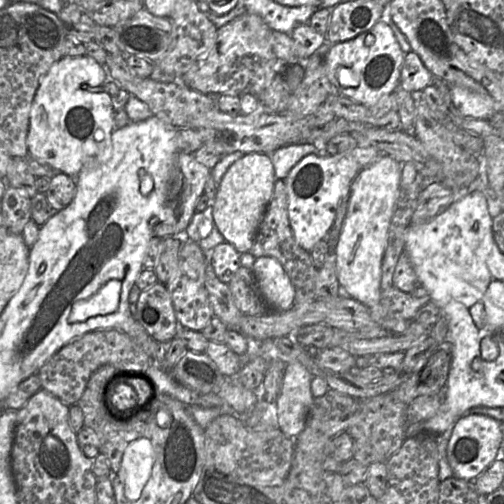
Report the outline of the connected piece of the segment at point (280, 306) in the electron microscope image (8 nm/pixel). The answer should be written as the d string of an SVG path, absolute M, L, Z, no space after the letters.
M270 256L256 258L252 271L268 312L287 311L294 305L293 284L276 258Z

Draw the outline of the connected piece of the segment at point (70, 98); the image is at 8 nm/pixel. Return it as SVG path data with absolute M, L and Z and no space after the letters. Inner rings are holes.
M86 54L83 56L63 56L50 67L40 81L30 109L27 135L27 148L30 157L71 177L77 177L84 169L94 169L111 158L111 135L115 129L115 122L111 97L103 90L106 78L107 68ZM92 139L97 142L97 152L95 155L85 155L83 144Z

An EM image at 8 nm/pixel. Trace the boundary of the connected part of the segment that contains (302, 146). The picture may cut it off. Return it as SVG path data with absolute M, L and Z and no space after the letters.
M294 143L282 146L273 151L270 156L274 166L276 179L285 179L290 170L308 154L328 155L325 146L315 146L312 143Z

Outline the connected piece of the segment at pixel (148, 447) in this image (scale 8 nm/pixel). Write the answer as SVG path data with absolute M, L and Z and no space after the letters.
M147 437L138 438L126 447L118 476L127 499L135 501L140 497L151 475L153 464L154 449Z

